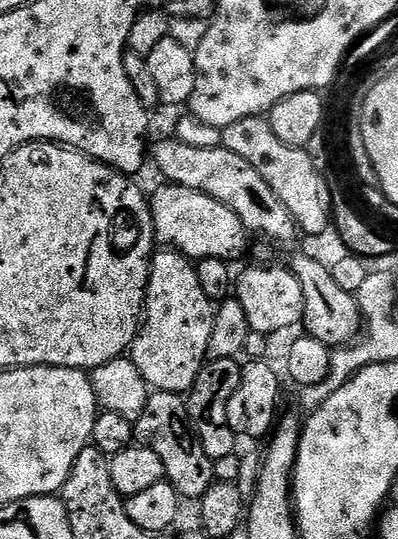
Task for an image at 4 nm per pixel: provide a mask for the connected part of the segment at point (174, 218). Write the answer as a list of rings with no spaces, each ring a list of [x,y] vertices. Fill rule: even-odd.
[[[165,182],[150,195],[152,224],[156,230],[155,242],[161,248],[181,251],[187,259],[227,259],[235,261],[244,251],[250,238],[238,213],[222,201],[194,189],[186,189],[177,183]]]

